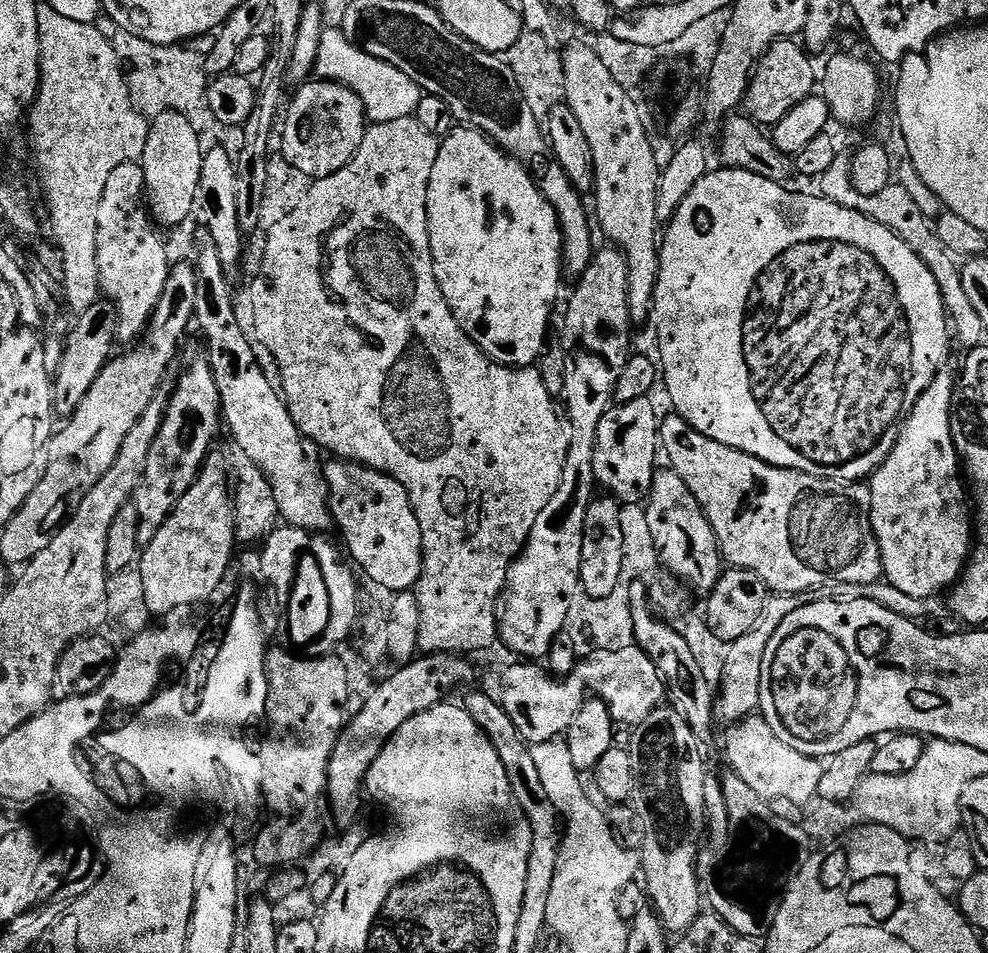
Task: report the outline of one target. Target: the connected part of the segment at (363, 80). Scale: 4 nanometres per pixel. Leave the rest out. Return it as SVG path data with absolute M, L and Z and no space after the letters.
M325 29L322 42L319 43L316 71L319 79L330 80L333 83L346 85L358 93L363 103L365 117L371 123L398 121L400 118L413 117L418 108L418 102L424 95L416 83L397 67L382 62L373 55L366 54L355 41L351 41L341 29Z

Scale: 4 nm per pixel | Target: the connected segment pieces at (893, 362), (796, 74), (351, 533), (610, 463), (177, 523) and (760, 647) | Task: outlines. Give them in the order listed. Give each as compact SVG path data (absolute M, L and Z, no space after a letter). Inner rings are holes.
M720 166L717 172L716 169L708 171L708 173L700 179L698 186L694 186L694 190L690 190L690 194L686 194L682 206L678 206L678 210L667 225L660 246L660 273L658 274L658 282L656 283L656 303L654 305L656 336L660 339L660 356L658 355L658 364L662 369L662 384L668 387L668 396L672 399L673 406L676 407L673 408L675 415L681 416L691 428L698 430L698 432L706 438L714 438L714 442L722 442L722 446L730 446L734 450L742 450L746 454L750 454L762 462L773 464L779 468L798 470L806 474L821 476L827 480L864 482L871 477L873 472L880 469L882 462L886 462L890 450L894 450L896 437L898 435L896 427L902 420L902 412L900 416L900 407L905 404L905 409L911 410L918 402L918 398L921 394L930 386L930 382L933 378L945 367L944 359L948 356L948 334L950 338L950 317L947 308L944 307L944 298L940 293L938 282L934 280L934 274L928 269L926 262L922 262L922 258L918 258L918 254L914 254L914 250L910 250L910 246L906 246L906 242L902 242L902 238L898 238L889 228L882 226L878 222L874 222L870 217L866 214L862 214L858 210L847 208L833 200L827 200L822 194L815 195L816 196L807 196L804 192L791 192L788 186L774 182L770 178L762 178L762 174L750 174L750 170L729 168L727 166ZM847 388L849 394L852 396L840 396Z
M789 38L769 46L752 74L752 81L748 84L746 112L761 126L776 125L786 118L786 114L790 114L790 110L794 110L794 106L798 106L798 102L817 91L818 72L812 69L812 60L804 53L805 45L796 43L800 42Z
M332 458L329 459L329 464L322 468L322 473L325 482L328 484L328 494L330 497L330 503L332 505L332 517L334 519L335 525L338 527L338 532L344 535L343 547L346 549L348 547L348 552L350 555L356 559L355 567L359 569L361 573L365 572L374 583L380 588L385 588L388 594L395 594L397 592L411 592L415 589L416 585L420 583L420 575L422 574L422 562L424 561L424 539L422 538L422 530L420 529L420 523L416 517L416 511L412 505L412 500L408 496L408 491L406 491L401 484L395 480L392 476L387 476L384 472L379 472L373 468L365 468L362 464L357 464L351 460L346 460L343 458Z
M643 396L642 398L634 399L633 402L628 402L626 404L614 404L609 408L606 414L603 415L602 420L598 426L598 438L595 440L595 452L594 452L594 472L597 483L604 489L604 487L611 492L609 492L613 497L620 500L621 503L625 505L630 504L641 504L643 505L645 501L651 497L652 494L652 483L656 477L658 471L658 465L656 465L656 452L658 456L658 449L660 448L660 422L662 419L661 413L656 413L656 408L652 405L653 401L649 397Z
M219 450L208 453L198 478L158 534L145 545L138 570L145 587L149 615L164 618L178 607L191 607L200 601L208 602L223 582L236 547L233 489L228 484L230 468Z
M815 591L773 595L769 599L767 610L764 611L764 617L756 623L756 628L727 645L728 657L724 660L724 681L718 684L718 708L723 719L725 716L728 722L739 722L759 709L762 694L762 662L774 630L778 630L778 626L782 626L784 619L794 614L794 610L812 604L816 599L818 596Z

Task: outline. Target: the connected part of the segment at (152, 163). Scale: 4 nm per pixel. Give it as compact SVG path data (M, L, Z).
M163 111L151 121L148 141L142 157L146 203L150 215L161 229L176 228L197 211L202 178L202 162L206 151L200 145L201 133L183 112Z

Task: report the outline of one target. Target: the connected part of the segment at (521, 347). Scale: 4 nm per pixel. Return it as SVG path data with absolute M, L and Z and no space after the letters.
M458 126L449 136L440 141L438 158L430 174L428 187L428 229L430 230L430 250L434 258L434 274L440 283L446 302L452 307L452 313L458 318L464 333L471 338L489 360L504 364L508 368L530 368L544 355L544 349L550 339L548 323L552 320L552 307L560 296L560 280L564 276L564 235L560 229L560 219L554 206L542 194L531 172L510 156L503 148L492 143L483 132L475 128Z

